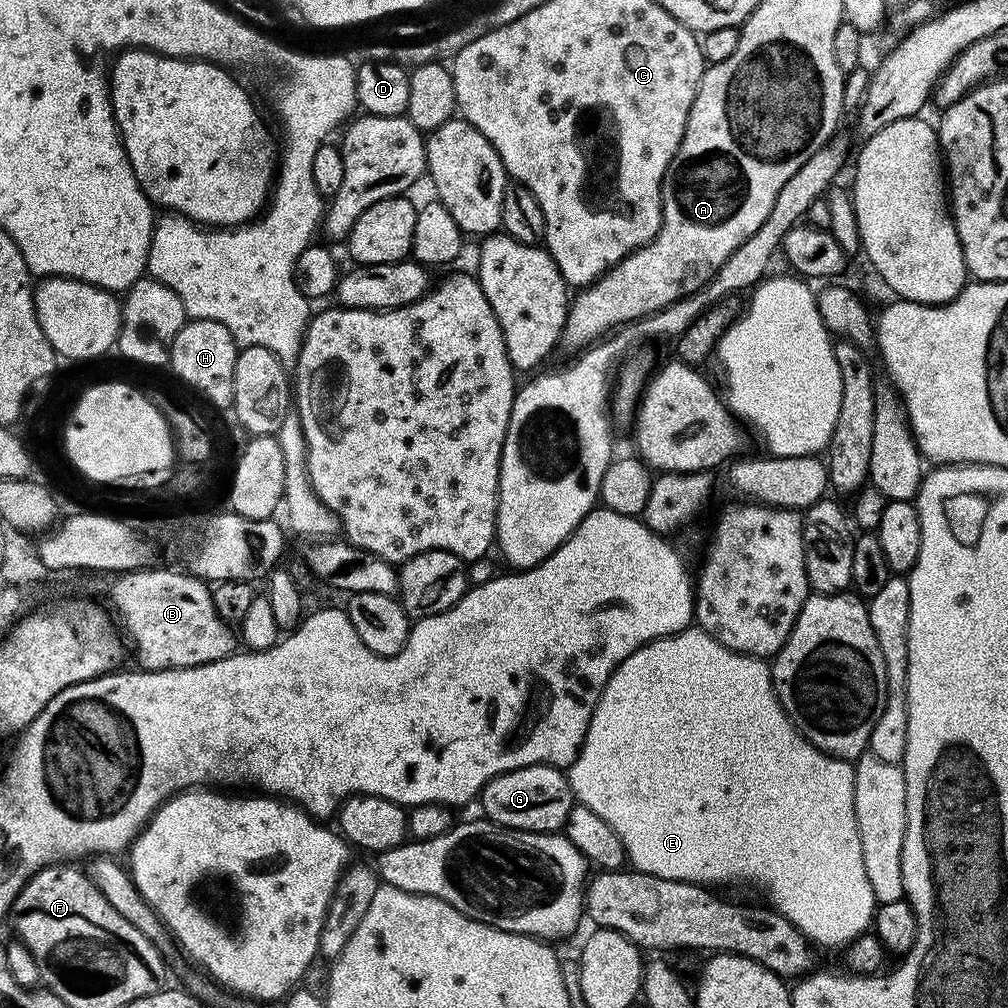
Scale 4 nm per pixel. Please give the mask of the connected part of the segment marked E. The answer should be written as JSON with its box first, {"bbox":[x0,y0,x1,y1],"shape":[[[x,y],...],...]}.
{"bbox":[570,630,878,949],"shape":[[[685,630],[676,636],[653,640],[616,667],[615,674],[608,679],[608,685],[596,703],[580,756],[570,766],[573,797],[594,810],[594,814],[598,814],[598,818],[602,818],[602,822],[606,822],[614,834],[618,834],[627,863],[635,871],[701,886],[753,884],[758,891],[768,895],[767,903],[786,917],[813,945],[840,949],[869,931],[878,907],[874,890],[870,890],[870,878],[866,878],[866,866],[862,858],[862,842],[854,810],[852,773],[849,761],[819,752],[796,729],[780,705],[772,685],[772,669],[763,659],[731,652],[713,636],[707,636],[699,630]]]}

